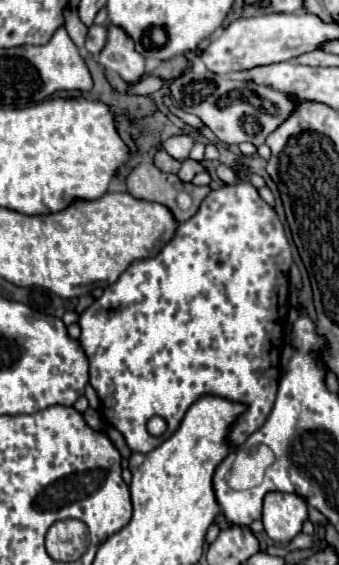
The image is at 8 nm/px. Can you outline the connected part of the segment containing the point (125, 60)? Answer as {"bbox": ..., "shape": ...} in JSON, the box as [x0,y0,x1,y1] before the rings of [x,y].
{"bbox":[99,27,145,83],"shape":[[[109,27],[109,39],[99,55],[99,63],[127,83],[137,83],[145,75],[145,57],[135,51],[133,39],[119,27]]]}

